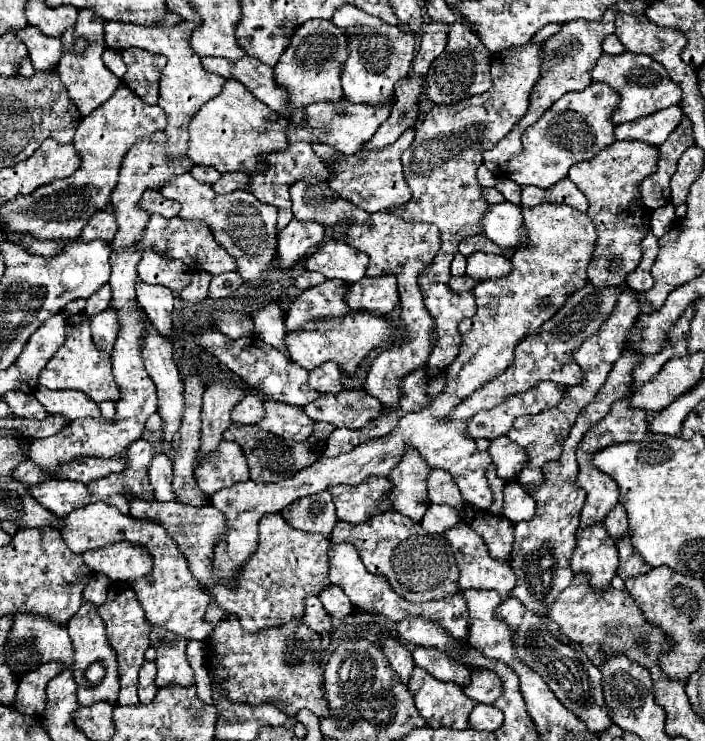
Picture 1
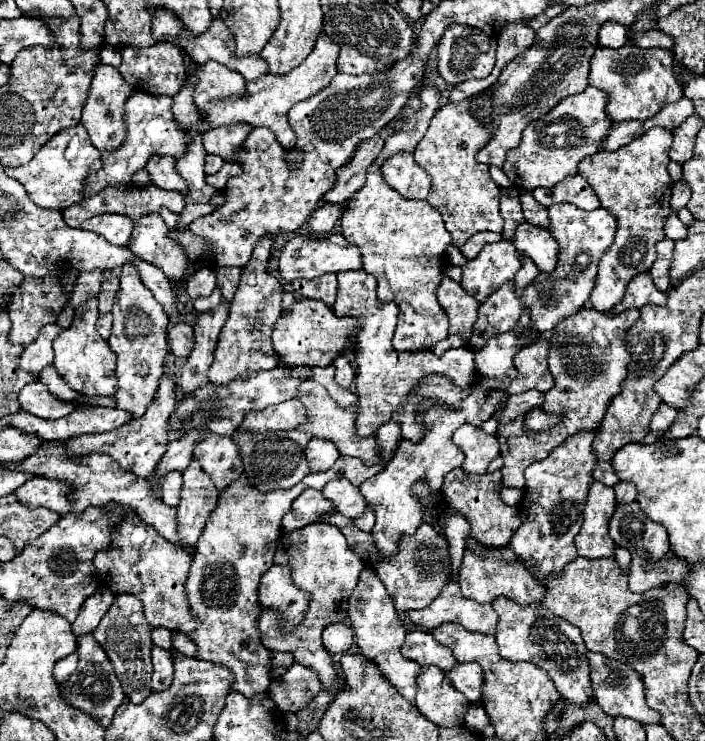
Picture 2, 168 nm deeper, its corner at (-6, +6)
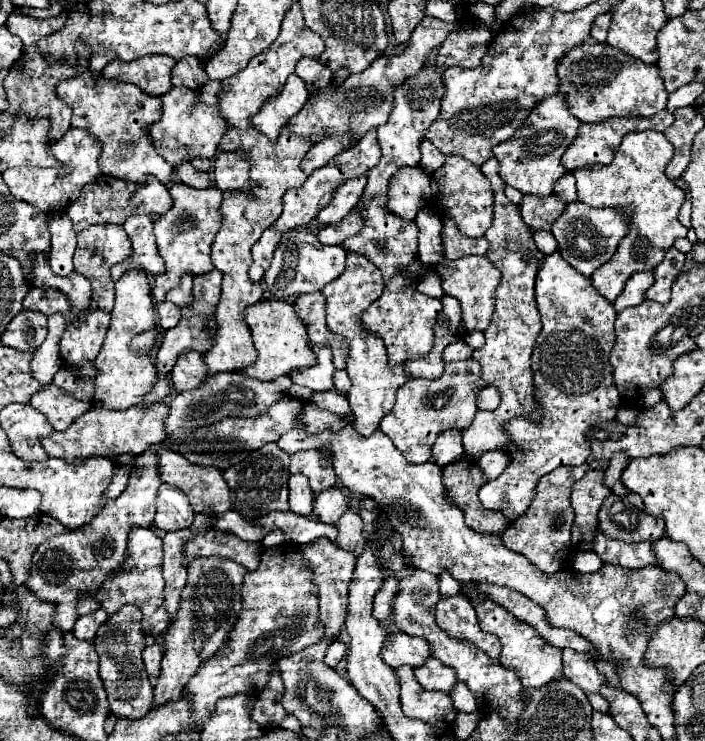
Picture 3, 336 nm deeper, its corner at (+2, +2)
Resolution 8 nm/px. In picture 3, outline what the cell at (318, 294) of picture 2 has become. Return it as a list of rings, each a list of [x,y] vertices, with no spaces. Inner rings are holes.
[[[308,292],[300,294],[296,298],[296,312],[300,312],[300,318],[308,326],[308,336],[312,344],[328,346],[334,356],[334,366],[344,368],[344,350],[348,350],[348,344],[342,338],[336,338],[326,328],[326,300],[322,292]]]

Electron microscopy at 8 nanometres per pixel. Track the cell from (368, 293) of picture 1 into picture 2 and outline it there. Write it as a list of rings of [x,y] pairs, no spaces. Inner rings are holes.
[[[366,270],[340,272],[338,276],[338,296],[334,304],[334,312],[338,316],[350,316],[358,320],[360,332],[352,338],[352,346],[356,352],[356,394],[360,400],[360,414],[356,418],[356,430],[360,436],[374,434],[382,424],[386,424],[392,416],[392,410],[412,392],[412,388],[428,374],[440,374],[452,378],[456,386],[468,388],[474,380],[474,352],[470,348],[454,348],[448,350],[442,358],[432,352],[398,352],[392,348],[392,334],[398,322],[396,304],[380,304],[376,298],[378,282]]]

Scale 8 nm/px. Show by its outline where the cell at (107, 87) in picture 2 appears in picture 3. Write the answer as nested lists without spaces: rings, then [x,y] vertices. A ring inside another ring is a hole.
[[[92,70],[60,82],[60,88],[56,88],[56,92],[74,110],[72,126],[84,128],[102,144],[102,154],[98,158],[102,174],[132,180],[136,184],[144,184],[148,176],[158,178],[162,184],[170,182],[174,168],[156,154],[148,134],[144,134],[144,126],[160,118],[160,100],[156,96],[144,94],[138,86],[118,82],[116,78],[108,80],[102,72]]]

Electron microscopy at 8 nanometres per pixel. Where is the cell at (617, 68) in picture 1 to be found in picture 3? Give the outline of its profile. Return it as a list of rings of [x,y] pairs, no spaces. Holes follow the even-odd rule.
[[[588,38],[580,48],[560,60],[560,92],[568,94],[570,112],[582,122],[604,122],[610,118],[650,118],[666,108],[668,92],[656,64],[640,62],[612,46]]]

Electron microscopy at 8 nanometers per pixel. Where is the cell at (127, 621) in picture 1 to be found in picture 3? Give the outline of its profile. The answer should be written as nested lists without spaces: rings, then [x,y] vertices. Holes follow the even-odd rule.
[[[124,604],[116,614],[110,614],[108,622],[100,624],[94,638],[94,646],[100,656],[100,678],[104,680],[112,714],[126,718],[142,718],[152,708],[154,694],[142,664],[142,650],[146,644],[144,634],[140,630],[140,610],[136,610],[136,606],[132,604]]]

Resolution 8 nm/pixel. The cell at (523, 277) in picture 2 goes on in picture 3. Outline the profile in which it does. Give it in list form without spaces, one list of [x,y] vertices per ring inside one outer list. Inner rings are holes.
[[[490,158],[480,170],[490,180],[494,190],[494,222],[484,234],[484,238],[490,242],[486,256],[492,258],[492,262],[500,268],[502,280],[496,290],[496,310],[492,322],[488,330],[484,330],[486,342],[482,348],[474,350],[472,358],[482,366],[480,378],[486,384],[498,388],[502,402],[492,412],[480,412],[480,416],[474,418],[468,428],[464,428],[462,444],[466,454],[472,454],[474,458],[484,454],[486,450],[504,450],[504,442],[508,442],[508,438],[504,438],[500,426],[504,426],[502,422],[508,422],[508,418],[514,416],[528,416],[532,420],[540,418],[540,408],[534,404],[534,380],[532,380],[530,356],[536,344],[536,336],[542,330],[540,312],[536,308],[536,298],[534,298],[536,264],[528,262],[528,254],[540,258],[540,250],[536,250],[532,234],[528,226],[524,226],[524,220],[520,218],[518,206],[504,196],[504,182],[498,176],[496,158]]]

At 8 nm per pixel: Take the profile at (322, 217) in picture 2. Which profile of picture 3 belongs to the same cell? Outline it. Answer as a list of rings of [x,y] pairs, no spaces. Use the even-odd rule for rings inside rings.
[[[364,176],[352,180],[352,182],[344,182],[344,186],[340,186],[340,190],[336,190],[332,202],[318,212],[316,220],[322,226],[330,226],[330,224],[338,224],[340,220],[344,220],[350,210],[356,206],[356,202],[360,200],[360,190],[364,190]]]

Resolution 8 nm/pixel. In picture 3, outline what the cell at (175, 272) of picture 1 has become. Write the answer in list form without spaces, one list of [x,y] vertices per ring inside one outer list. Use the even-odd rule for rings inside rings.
[[[150,216],[128,218],[128,222],[124,222],[124,230],[126,230],[128,238],[132,240],[132,254],[128,260],[140,264],[146,272],[150,272],[154,276],[162,274],[166,268],[164,268],[164,260],[160,258],[158,248],[156,248]]]

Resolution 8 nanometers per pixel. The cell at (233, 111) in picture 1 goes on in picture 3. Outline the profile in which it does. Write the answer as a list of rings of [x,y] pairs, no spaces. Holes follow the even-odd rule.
[[[182,58],[180,62],[176,62],[176,70],[172,74],[172,84],[174,86],[184,86],[184,88],[198,90],[208,80],[210,78],[208,78],[200,58]]]

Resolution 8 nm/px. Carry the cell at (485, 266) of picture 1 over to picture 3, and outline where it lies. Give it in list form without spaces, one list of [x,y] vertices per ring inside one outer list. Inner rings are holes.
[[[464,256],[458,260],[444,258],[434,266],[434,272],[442,278],[444,294],[454,296],[462,304],[462,322],[466,330],[486,330],[494,314],[494,296],[500,284],[500,270],[490,262],[488,256]]]

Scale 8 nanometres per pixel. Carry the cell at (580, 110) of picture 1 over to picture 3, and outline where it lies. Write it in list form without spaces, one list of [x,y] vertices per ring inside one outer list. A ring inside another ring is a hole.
[[[556,94],[544,98],[528,116],[526,124],[516,130],[516,134],[498,146],[494,146],[494,156],[500,164],[500,178],[520,190],[522,194],[550,196],[554,192],[554,184],[568,170],[562,166],[562,154],[568,150],[576,132],[580,128],[580,120],[576,120],[568,110],[566,94]]]

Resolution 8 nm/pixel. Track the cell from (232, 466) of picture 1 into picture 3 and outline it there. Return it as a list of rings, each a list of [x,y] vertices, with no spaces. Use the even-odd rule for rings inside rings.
[[[158,450],[158,456],[160,456],[162,482],[168,482],[180,488],[188,496],[194,512],[202,512],[208,516],[220,516],[230,510],[230,488],[220,470],[216,470],[214,466],[196,466],[188,462],[186,458],[182,458],[182,454],[172,452],[172,450]]]

